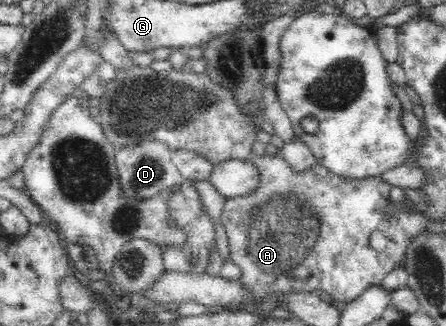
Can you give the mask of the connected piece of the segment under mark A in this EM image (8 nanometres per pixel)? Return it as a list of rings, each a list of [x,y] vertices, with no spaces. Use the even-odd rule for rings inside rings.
[[[280,154],[252,155],[249,160],[261,173],[261,186],[247,196],[227,199],[221,222],[229,240],[228,258],[241,267],[240,282],[256,298],[265,298],[277,290],[314,292],[321,288],[333,301],[347,304],[371,284],[381,284],[393,270],[403,269],[407,244],[419,230],[426,228],[428,219],[421,213],[391,206],[392,186],[380,177],[346,180],[317,163],[307,172],[294,172]],[[377,230],[387,240],[383,252],[376,252],[369,243],[369,237]]]

